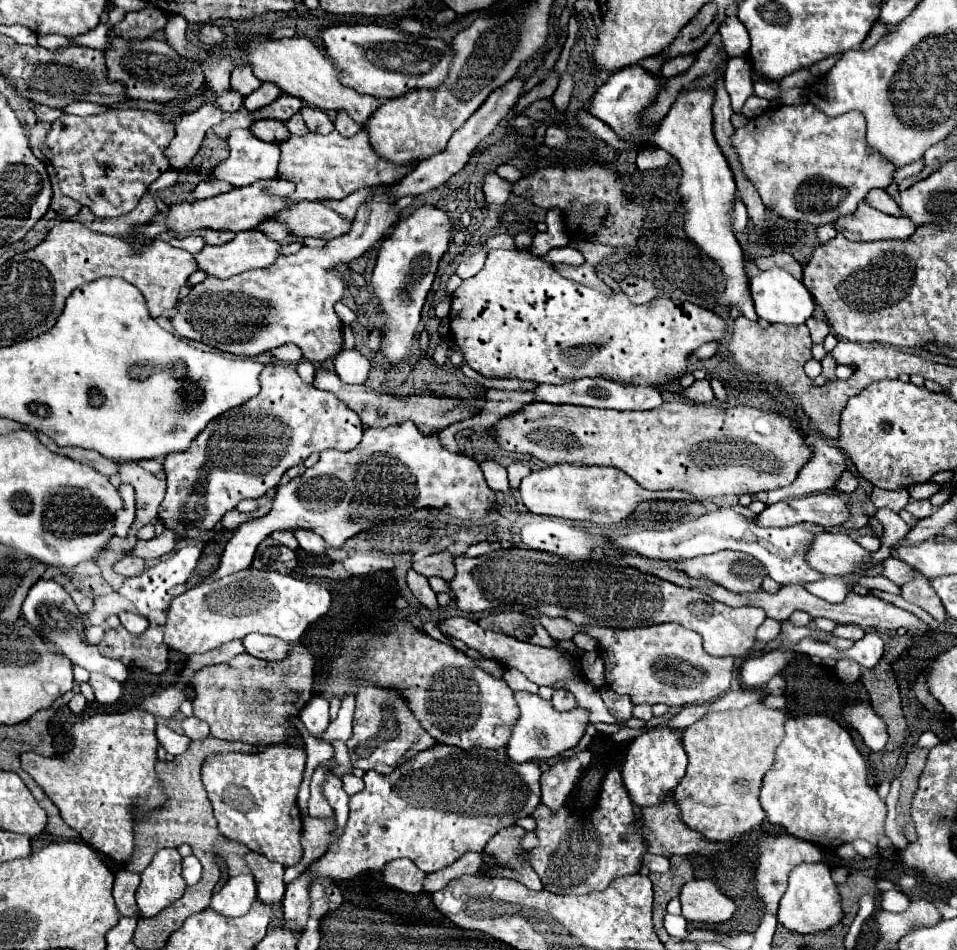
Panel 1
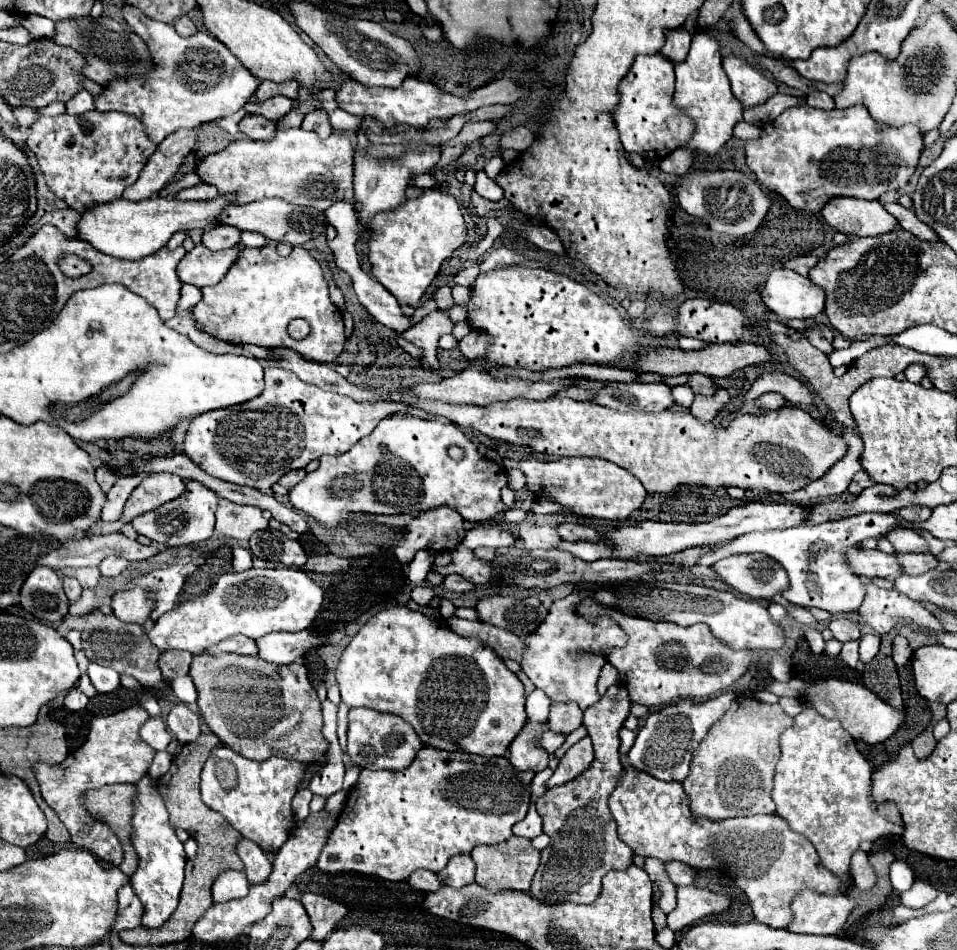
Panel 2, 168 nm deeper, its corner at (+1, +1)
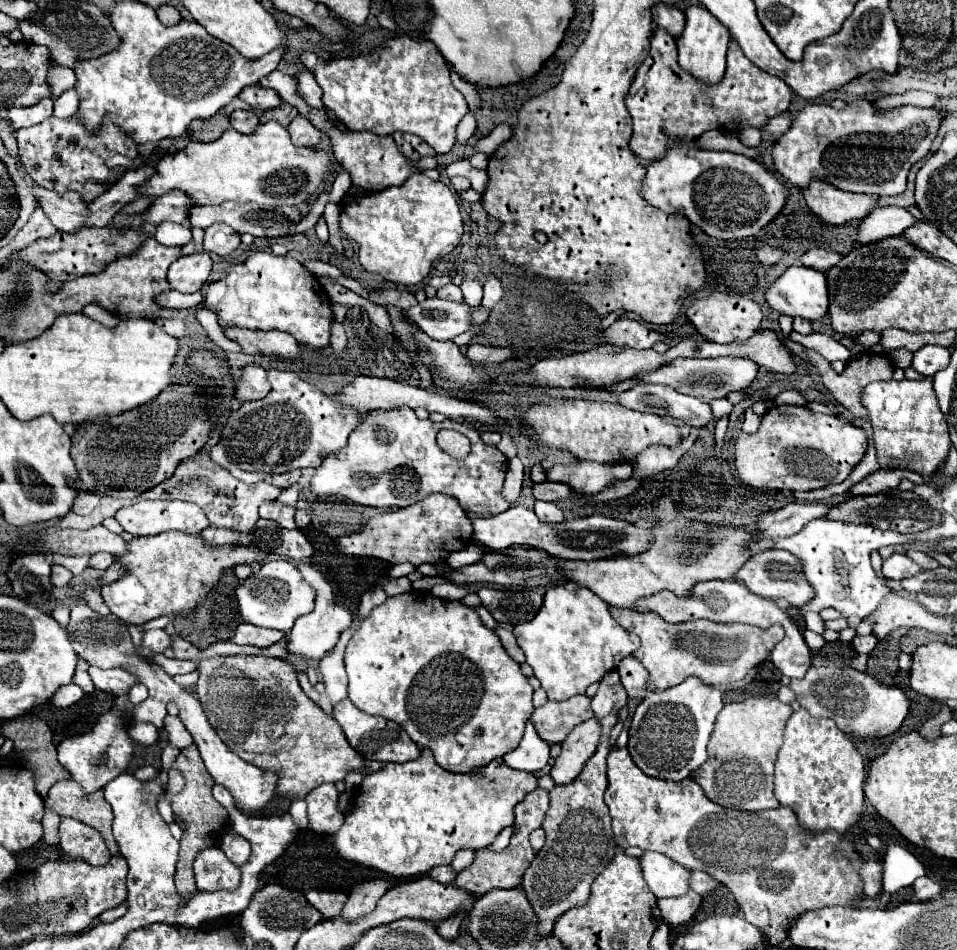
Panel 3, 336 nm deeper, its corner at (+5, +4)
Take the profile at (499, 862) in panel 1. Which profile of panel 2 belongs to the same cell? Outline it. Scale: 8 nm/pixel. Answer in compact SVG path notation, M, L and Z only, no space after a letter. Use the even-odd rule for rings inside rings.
M511 836L511 840L505 840L503 844L475 848L471 852L471 858L477 864L475 884L487 888L489 892L501 892L501 890L523 890L523 892L527 892L531 886L531 878L539 868L541 852L533 848L529 838Z

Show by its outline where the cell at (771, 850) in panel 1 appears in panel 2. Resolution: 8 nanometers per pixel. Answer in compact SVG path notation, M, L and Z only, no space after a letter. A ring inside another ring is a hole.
M625 768L617 780L615 792L609 796L609 810L617 820L617 830L621 842L625 842L635 854L655 856L663 862L677 860L695 870L721 870L735 880L735 886L747 896L749 906L757 922L763 922L771 928L785 930L793 922L791 902L803 890L811 888L819 894L845 894L851 884L843 884L839 876L823 868L815 846L801 834L793 832L789 824L777 814L759 814L747 818L727 818L727 820L707 820L695 818L689 808L689 796L685 794L681 782L661 782L647 772Z

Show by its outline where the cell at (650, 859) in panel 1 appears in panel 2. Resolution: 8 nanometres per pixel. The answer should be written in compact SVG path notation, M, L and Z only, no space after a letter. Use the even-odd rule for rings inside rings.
M667 862L665 870L667 870L667 874L669 874L669 878L673 880L675 886L691 886L691 884L695 884L697 872L691 866L683 864L683 862Z

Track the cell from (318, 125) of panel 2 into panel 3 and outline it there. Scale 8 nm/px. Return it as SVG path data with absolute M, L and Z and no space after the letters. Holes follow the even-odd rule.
M297 115L287 129L295 145L317 145L321 139L321 131L305 115Z

